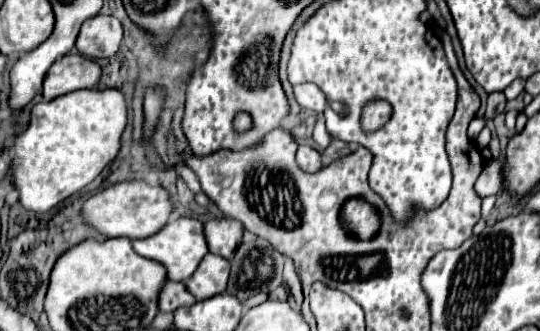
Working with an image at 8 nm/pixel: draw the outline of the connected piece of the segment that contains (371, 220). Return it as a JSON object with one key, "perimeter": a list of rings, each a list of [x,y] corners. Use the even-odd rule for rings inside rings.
{"perimeter":[[[350,199],[342,207],[342,225],[346,225],[356,237],[368,239],[378,231],[378,213],[374,213],[374,207],[366,201]]]}

